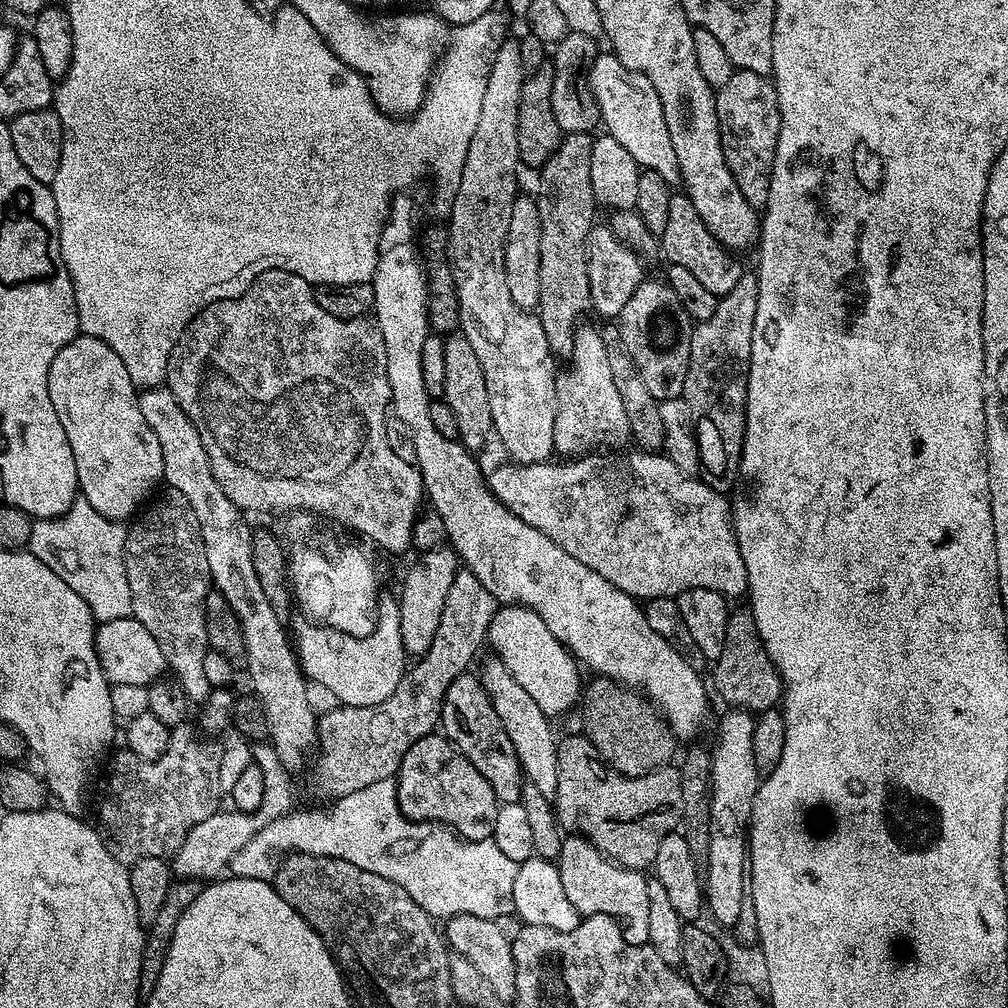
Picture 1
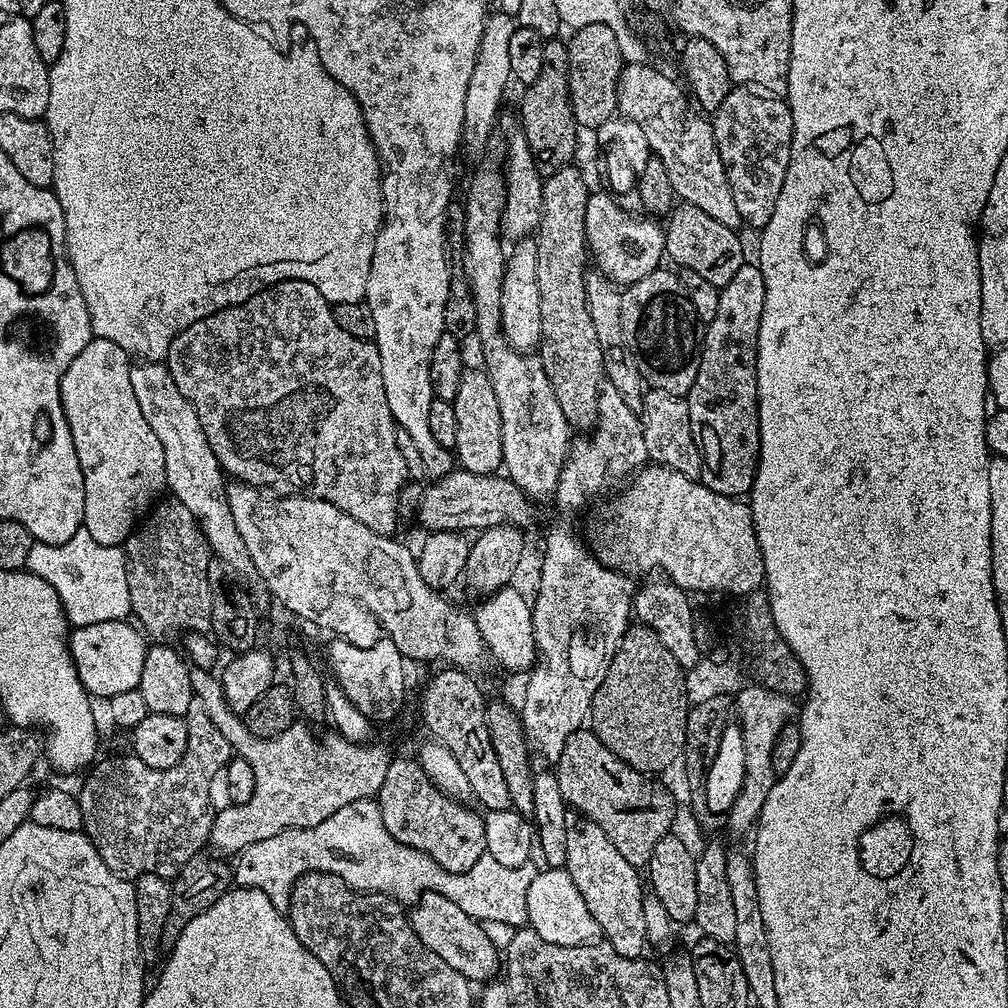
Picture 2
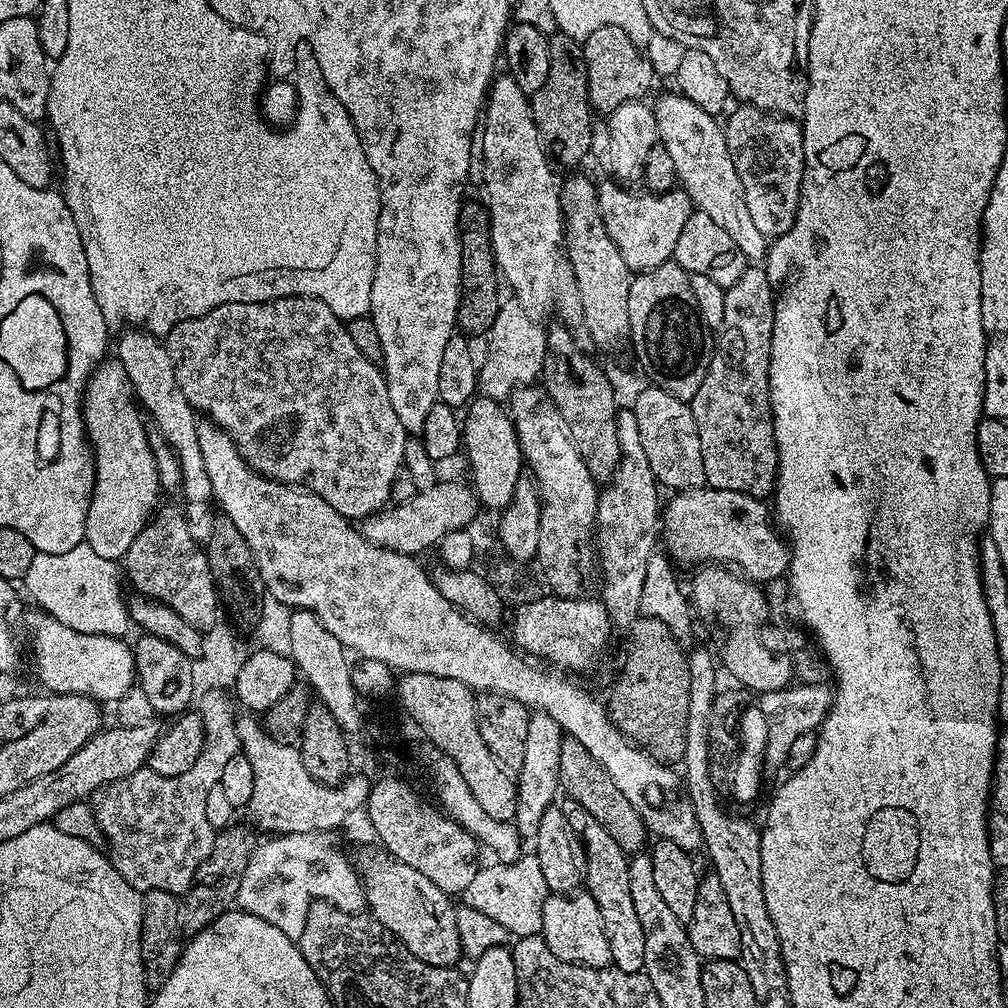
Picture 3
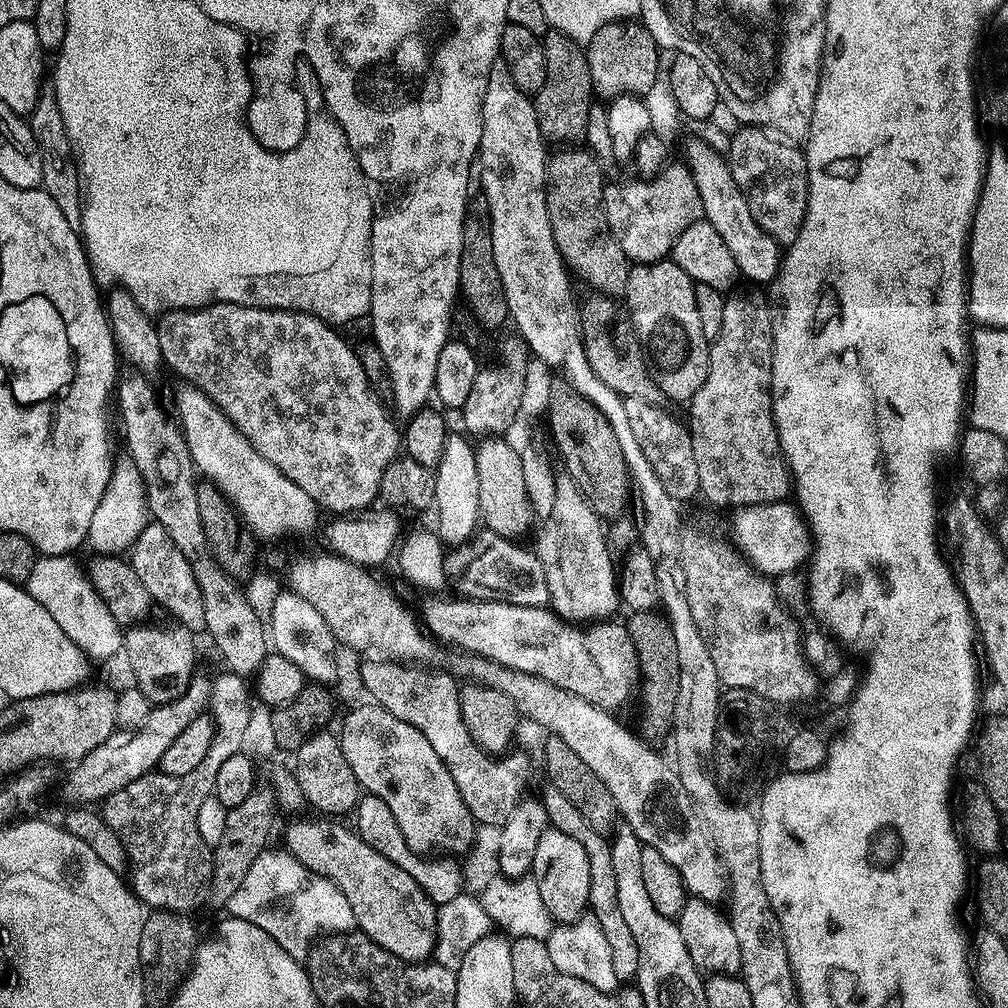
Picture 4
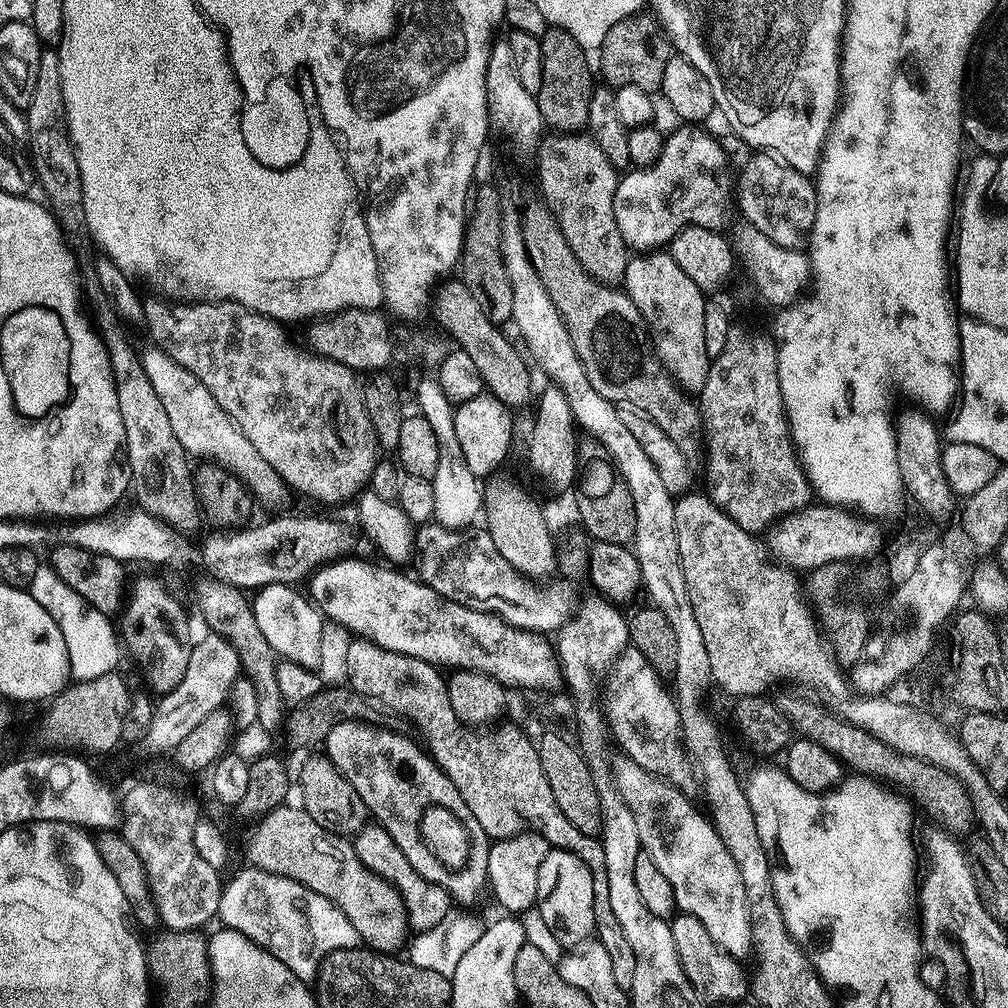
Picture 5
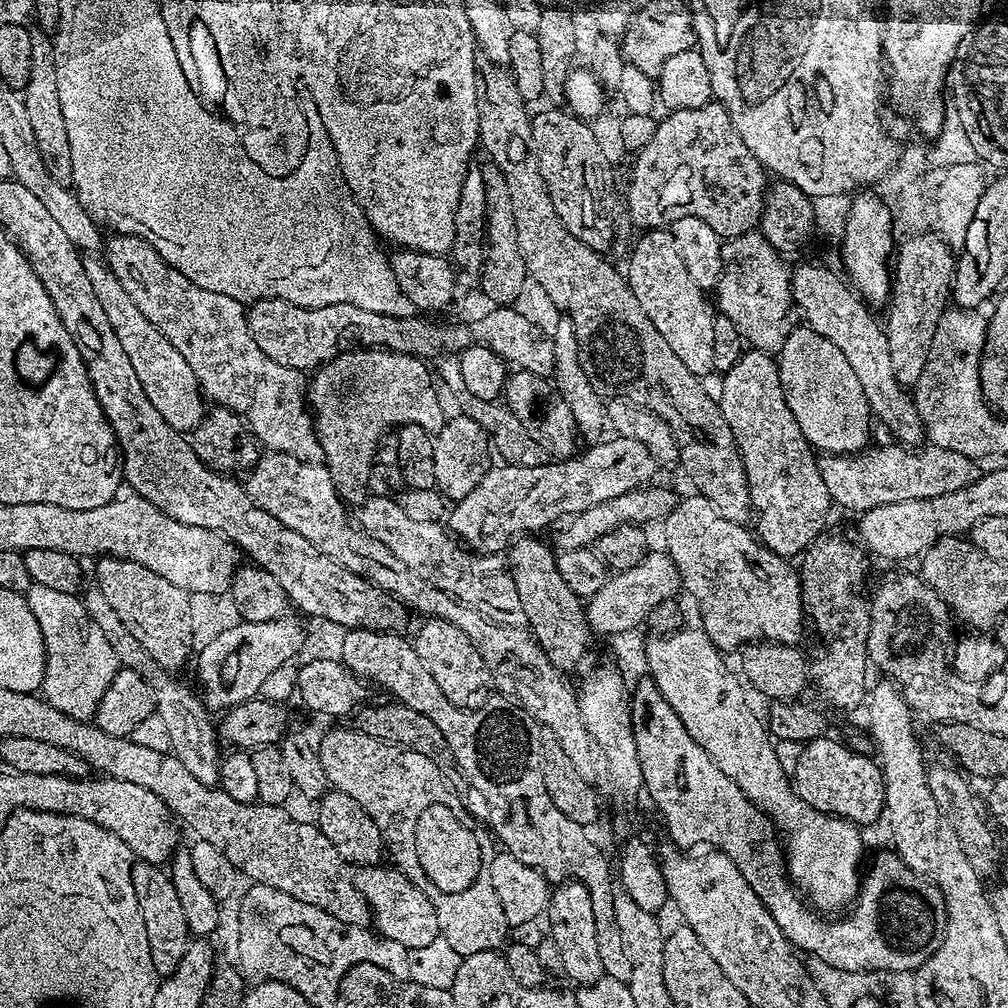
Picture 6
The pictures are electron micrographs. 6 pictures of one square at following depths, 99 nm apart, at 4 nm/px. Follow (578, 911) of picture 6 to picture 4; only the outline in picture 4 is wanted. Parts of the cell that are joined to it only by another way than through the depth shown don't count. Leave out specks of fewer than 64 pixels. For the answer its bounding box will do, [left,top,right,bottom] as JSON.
[532,826,590,925]

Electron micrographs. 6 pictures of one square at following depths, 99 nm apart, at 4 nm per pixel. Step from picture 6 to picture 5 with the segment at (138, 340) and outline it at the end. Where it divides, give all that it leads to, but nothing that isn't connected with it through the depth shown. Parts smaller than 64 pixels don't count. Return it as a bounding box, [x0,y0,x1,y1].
[139,346,282,497]

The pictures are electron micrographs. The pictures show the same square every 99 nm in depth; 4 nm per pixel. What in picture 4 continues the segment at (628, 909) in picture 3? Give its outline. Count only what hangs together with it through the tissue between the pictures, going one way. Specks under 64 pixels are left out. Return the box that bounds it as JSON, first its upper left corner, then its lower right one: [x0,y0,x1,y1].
[546,794,638,981]

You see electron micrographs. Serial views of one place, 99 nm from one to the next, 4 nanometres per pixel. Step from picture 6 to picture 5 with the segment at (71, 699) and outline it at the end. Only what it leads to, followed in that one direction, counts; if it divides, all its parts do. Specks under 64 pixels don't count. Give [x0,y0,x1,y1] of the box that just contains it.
[30,566,122,681]

